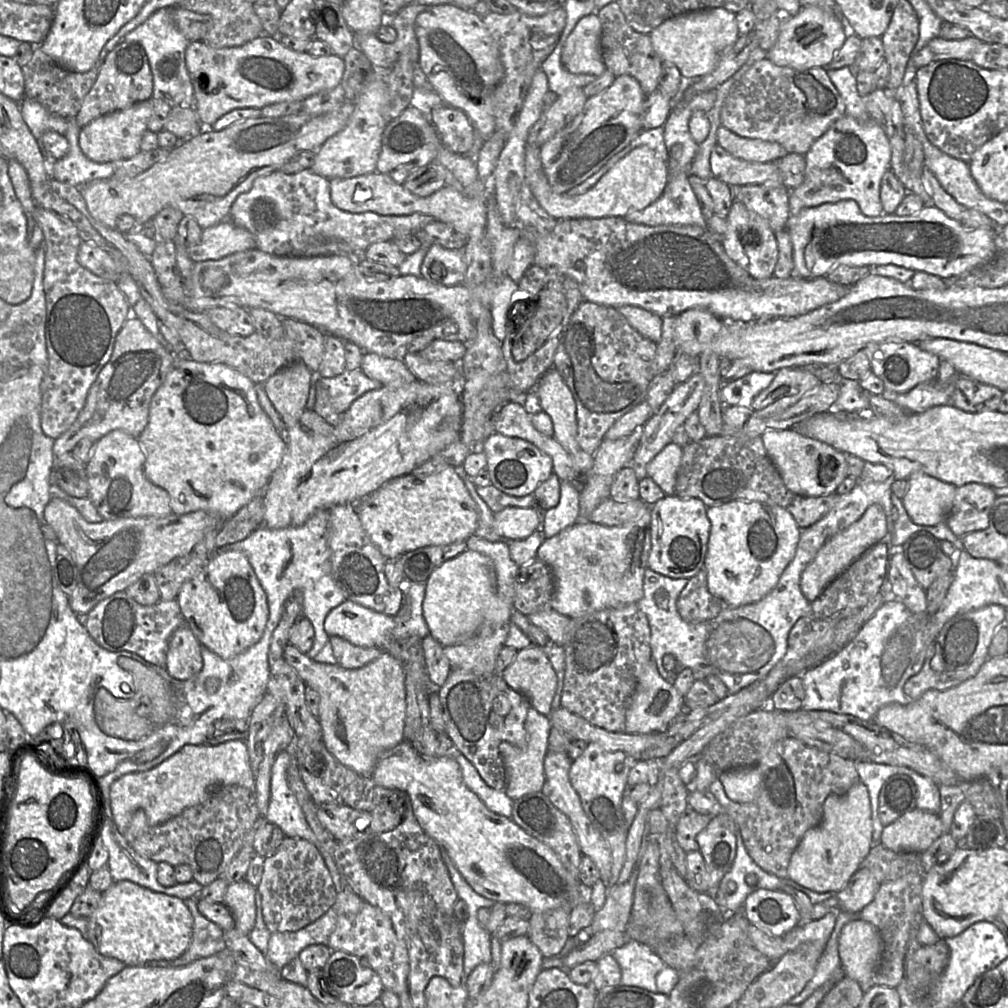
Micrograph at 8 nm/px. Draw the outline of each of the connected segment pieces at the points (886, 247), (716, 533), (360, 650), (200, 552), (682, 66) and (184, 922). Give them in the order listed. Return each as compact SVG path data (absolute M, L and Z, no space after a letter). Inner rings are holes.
M840 201L804 208L797 214L790 215L786 230L793 248L793 277L799 278L824 277L841 265L853 267L894 265L916 272L925 272L941 279L949 279L991 261L997 252L995 245L997 231L982 228L968 229L933 205L925 205L918 214L913 216L894 214L868 217L861 212L855 201Z
M732 500L707 507L706 514L711 523L704 560L708 590L730 607L761 600L793 559L801 528L786 509L758 501Z
M329 636L329 642L337 664L345 669L361 668L383 653L381 648L356 646L339 636Z
M189 357L174 360L163 383L152 397L149 408L149 421L144 431L138 437L138 440L145 452L145 476L150 482L163 488L169 494L172 513L182 515L202 510L214 518L213 524L206 531L202 540L192 550L200 558L210 558L216 552L215 538L219 533L221 525L265 489L272 475L280 466L287 448L286 440L280 435L271 419L260 406L255 384L248 377L226 365L197 362Z
M713 8L670 18L652 30L649 37L662 61L675 65L684 80L691 80L710 73L739 35L736 14L723 8Z
M123 880L102 892L99 906L88 918L87 939L101 955L138 966L180 957L192 940L193 924L184 900Z

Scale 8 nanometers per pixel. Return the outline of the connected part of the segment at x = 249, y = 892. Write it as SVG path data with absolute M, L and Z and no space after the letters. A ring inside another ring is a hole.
M245 879L230 884L222 903L232 912L235 928L248 936L256 921L257 889Z

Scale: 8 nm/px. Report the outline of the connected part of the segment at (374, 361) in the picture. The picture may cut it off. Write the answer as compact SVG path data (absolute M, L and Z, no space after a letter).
M364 353L361 371L381 386L400 387L417 380L402 359L389 359L374 353Z

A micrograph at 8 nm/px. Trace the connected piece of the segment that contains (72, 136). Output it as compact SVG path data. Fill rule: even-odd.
M75 117L67 119L64 136L69 143L69 151L66 156L55 162L54 179L74 186L82 186L94 180L111 178L116 163L97 163L88 159L79 147L78 137L81 129Z

